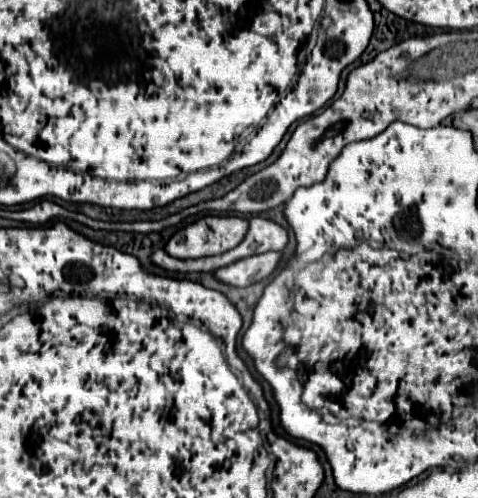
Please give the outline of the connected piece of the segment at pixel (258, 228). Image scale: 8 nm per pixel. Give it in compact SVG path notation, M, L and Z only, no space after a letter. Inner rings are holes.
M252 217L250 219L250 229L244 237L244 241L220 255L212 257L200 257L200 259L190 259L190 261L178 261L176 257L170 257L164 249L156 251L152 255L152 261L168 271L180 271L180 273L192 273L192 271L216 271L224 265L230 265L238 259L256 255L256 253L266 253L266 251L282 251L288 245L288 231L274 223L272 219L262 219L262 217Z

